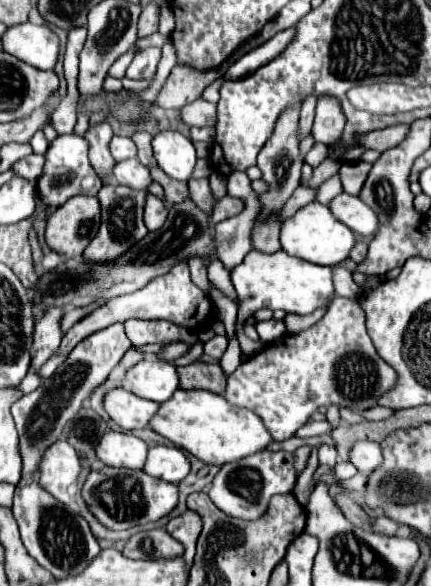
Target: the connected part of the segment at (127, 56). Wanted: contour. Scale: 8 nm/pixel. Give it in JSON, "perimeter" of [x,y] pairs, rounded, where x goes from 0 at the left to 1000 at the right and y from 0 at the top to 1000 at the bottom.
{"perimeter":[[[311,87],[288,90],[288,94],[283,94],[274,104],[265,104],[265,111],[255,114],[251,128],[283,135],[283,131],[288,131],[288,125],[292,125],[292,118],[297,118],[297,111],[302,111],[302,104],[306,104],[306,97],[311,97]]]}

